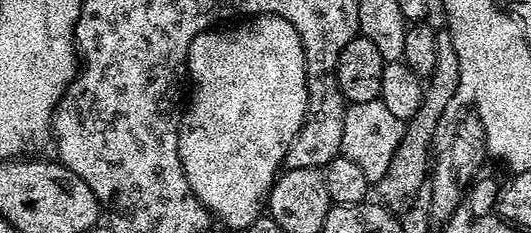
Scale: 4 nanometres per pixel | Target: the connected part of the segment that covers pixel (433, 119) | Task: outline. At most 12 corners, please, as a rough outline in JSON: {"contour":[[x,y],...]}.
{"contour":[[436,39],[420,111],[405,122],[377,204],[403,215],[423,196],[438,124],[455,104],[460,59]]}

